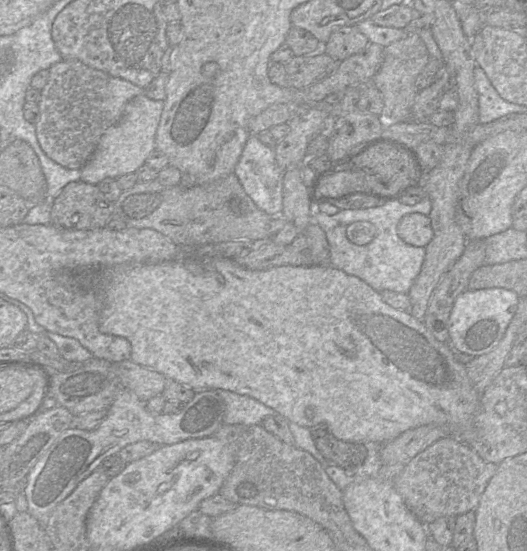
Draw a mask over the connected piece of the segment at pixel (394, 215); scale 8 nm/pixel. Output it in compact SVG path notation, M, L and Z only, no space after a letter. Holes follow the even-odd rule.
M424 196L415 205L405 205L399 200L391 200L372 208L343 209L334 215L327 215L314 209L312 220L326 233L330 246L330 266L360 278L377 292L389 290L408 294L420 273L425 249L405 243L397 234L397 225L407 214L421 213L428 216L431 209L430 198ZM357 221L368 221L376 227L376 237L367 245L356 245L346 235L347 227Z

